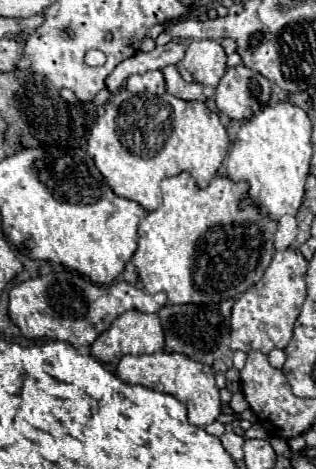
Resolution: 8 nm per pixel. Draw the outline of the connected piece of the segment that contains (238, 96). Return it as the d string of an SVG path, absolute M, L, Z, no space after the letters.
M246 66L228 68L216 88L216 106L232 120L248 120L258 112L272 92L272 82Z

